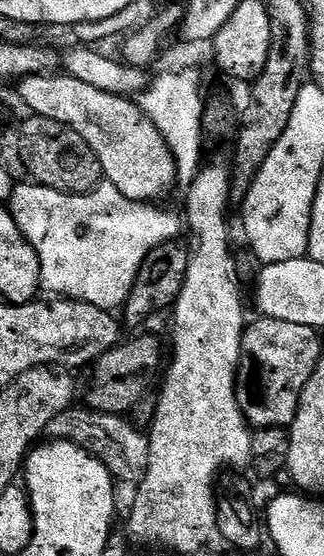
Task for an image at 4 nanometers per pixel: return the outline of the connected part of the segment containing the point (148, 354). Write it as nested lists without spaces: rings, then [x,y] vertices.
[[[141,335],[138,339],[126,338],[97,360],[93,371],[93,384],[89,387],[88,410],[102,411],[108,415],[128,416],[137,404],[146,398],[149,390],[158,386],[163,375],[167,351],[153,335]]]

